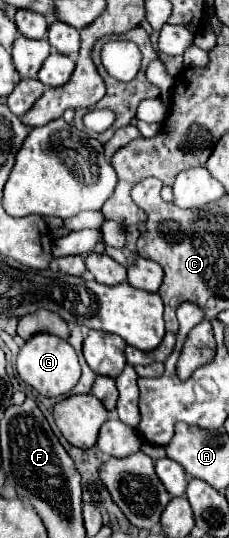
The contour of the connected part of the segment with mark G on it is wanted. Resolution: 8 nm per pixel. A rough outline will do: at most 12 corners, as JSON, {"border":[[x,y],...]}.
{"border":[[37,334],[17,372],[43,396],[65,396],[81,378],[67,340]]}

